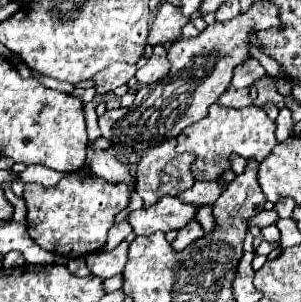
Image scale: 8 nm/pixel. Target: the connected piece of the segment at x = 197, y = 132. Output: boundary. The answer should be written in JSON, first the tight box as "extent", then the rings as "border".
{"extent":[178,104,276,180],"border":[[[220,104],[210,106],[210,112],[206,118],[194,122],[194,126],[188,126],[178,134],[178,152],[194,152],[196,162],[194,162],[194,176],[196,180],[218,180],[224,170],[230,168],[228,156],[230,152],[240,154],[242,158],[256,158],[262,162],[266,154],[276,144],[276,122],[268,118],[264,108],[258,106],[246,106],[246,108],[224,108]]]}

